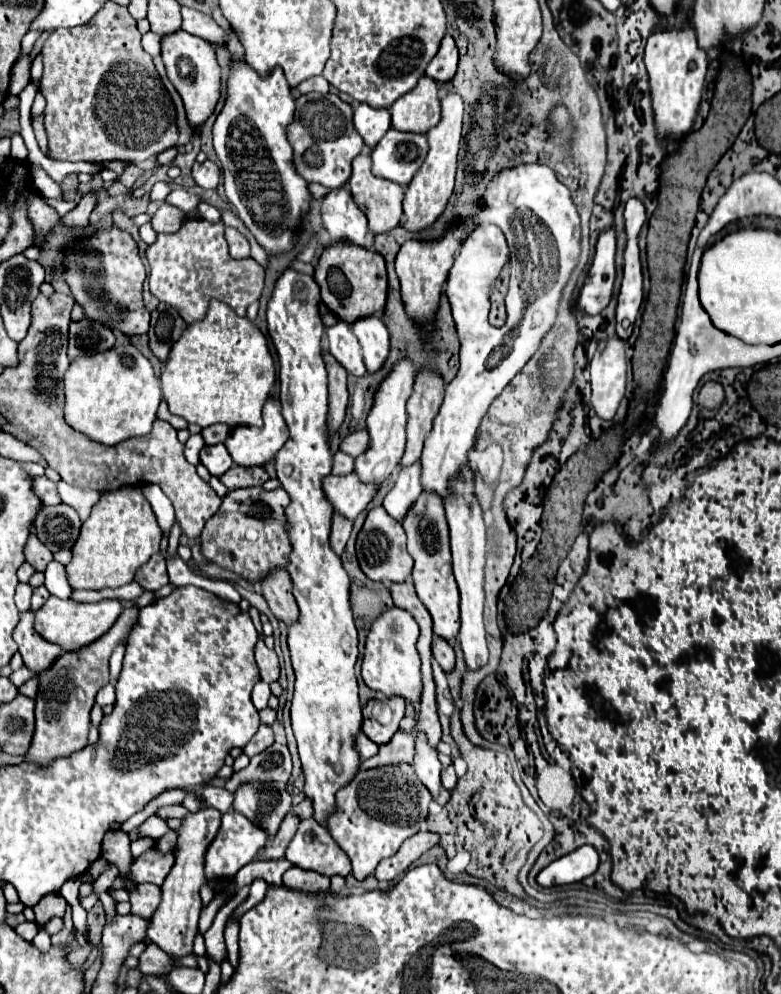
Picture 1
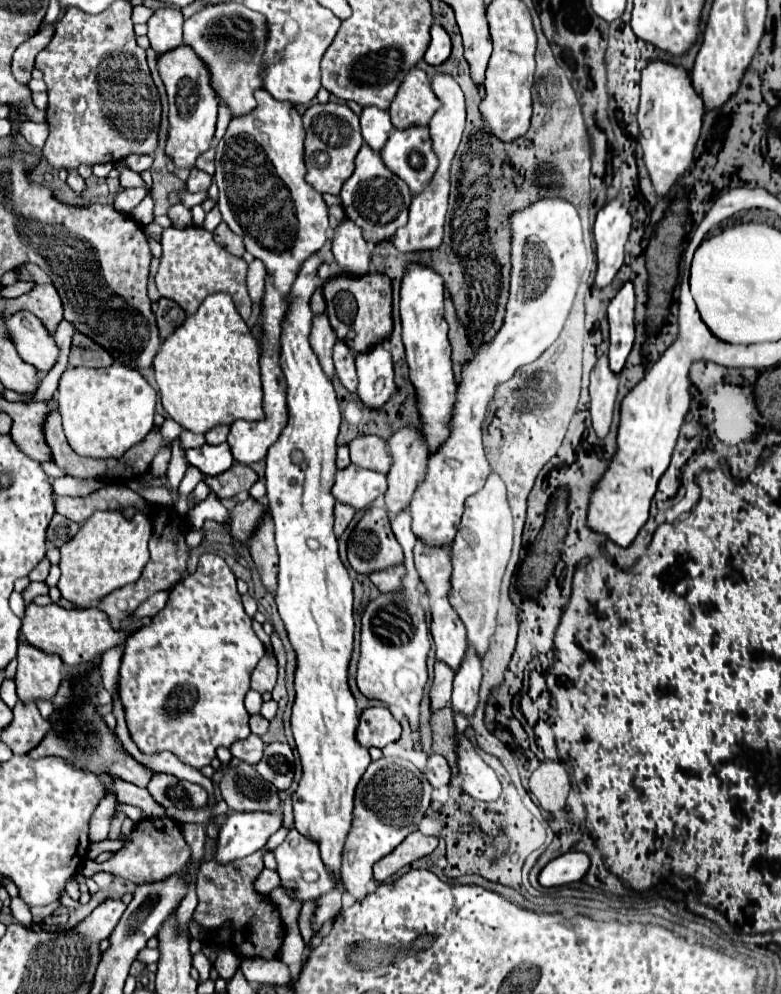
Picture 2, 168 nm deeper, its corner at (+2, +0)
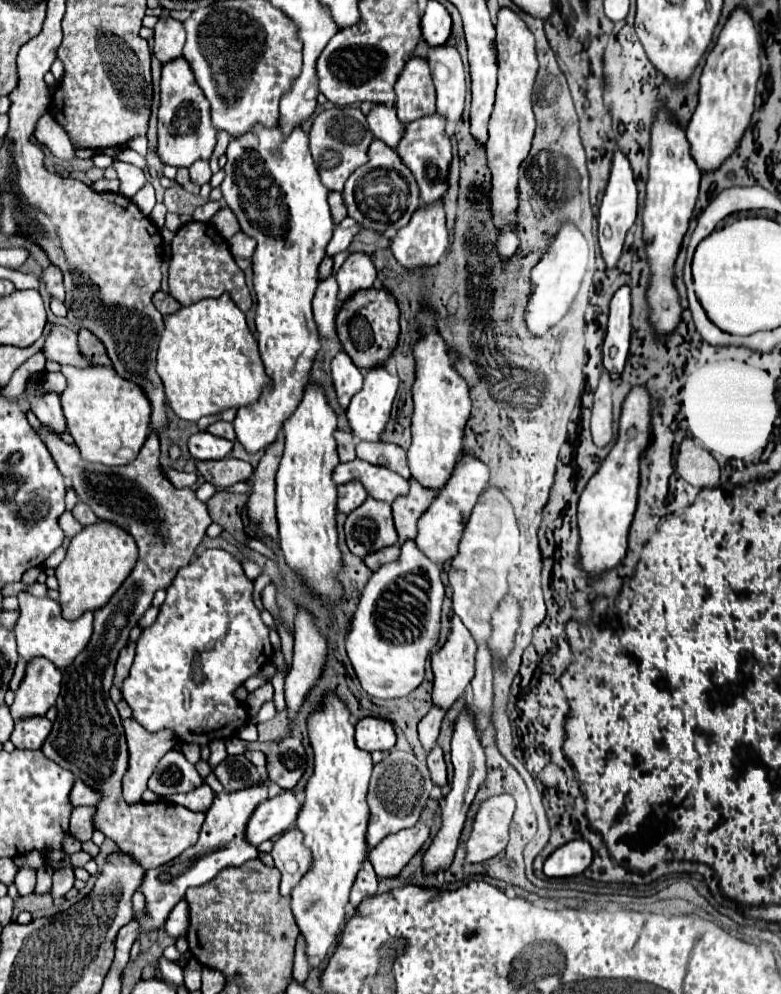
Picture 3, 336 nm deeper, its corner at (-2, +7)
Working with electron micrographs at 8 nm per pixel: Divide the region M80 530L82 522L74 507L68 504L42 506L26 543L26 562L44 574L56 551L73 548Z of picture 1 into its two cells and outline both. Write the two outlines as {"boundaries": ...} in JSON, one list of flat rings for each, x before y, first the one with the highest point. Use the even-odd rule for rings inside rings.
{"boundaries":[[[59,504,54,506,42,506,35,519,33,532,41,543,47,546,54,554,61,549,71,549,78,539,80,530,82,530,82,522,80,521,77,511,68,504]],[[31,532,24,550,26,562,35,569,36,572,44,574,47,564,53,559,52,551,41,543,34,532]]]}

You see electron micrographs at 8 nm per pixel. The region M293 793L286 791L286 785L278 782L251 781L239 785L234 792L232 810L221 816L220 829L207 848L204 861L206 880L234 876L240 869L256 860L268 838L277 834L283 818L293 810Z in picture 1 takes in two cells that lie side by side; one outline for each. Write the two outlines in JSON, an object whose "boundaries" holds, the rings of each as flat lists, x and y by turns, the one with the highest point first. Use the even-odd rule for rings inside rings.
{"boundaries":[[[251,781,235,790,232,810,261,826,270,838,277,834,285,815,292,812,293,797,282,783]],[[230,810,228,813,223,813,221,818,220,829,205,855,204,873,207,881,214,878,220,881,234,876,248,863,256,860,256,856,268,842,267,831,238,811]]]}

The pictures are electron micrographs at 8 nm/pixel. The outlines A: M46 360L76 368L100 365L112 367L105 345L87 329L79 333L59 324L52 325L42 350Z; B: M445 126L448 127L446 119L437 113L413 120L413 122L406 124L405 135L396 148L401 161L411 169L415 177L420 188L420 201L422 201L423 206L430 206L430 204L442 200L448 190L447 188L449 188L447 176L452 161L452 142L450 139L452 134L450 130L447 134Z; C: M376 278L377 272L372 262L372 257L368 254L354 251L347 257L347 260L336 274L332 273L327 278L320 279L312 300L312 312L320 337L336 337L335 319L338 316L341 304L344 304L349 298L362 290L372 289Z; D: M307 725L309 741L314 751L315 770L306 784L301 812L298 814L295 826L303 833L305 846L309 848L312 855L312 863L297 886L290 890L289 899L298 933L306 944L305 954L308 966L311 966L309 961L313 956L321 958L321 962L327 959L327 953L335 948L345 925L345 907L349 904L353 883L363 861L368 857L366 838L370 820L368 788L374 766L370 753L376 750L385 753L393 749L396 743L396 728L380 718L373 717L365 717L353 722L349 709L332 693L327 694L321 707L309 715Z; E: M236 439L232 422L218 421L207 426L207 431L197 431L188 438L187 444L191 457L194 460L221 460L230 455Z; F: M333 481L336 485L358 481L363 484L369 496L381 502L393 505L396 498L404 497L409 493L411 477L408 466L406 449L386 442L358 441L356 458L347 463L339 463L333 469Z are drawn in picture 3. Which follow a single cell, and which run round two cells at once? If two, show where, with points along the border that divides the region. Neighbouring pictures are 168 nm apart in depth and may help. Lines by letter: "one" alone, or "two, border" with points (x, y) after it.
A: two, border (78, 334), (77, 343), (79, 350), (94, 364)
B: one
C: two, border (336, 274), (337, 301), (340, 304)
D: two, border (354, 722), (354, 744), (358, 748), (370, 752)
E: two, border (205, 431), (219, 436), (233, 441)
F: two, border (356, 457), (369, 461), (374, 465), (382, 465), (408, 479)

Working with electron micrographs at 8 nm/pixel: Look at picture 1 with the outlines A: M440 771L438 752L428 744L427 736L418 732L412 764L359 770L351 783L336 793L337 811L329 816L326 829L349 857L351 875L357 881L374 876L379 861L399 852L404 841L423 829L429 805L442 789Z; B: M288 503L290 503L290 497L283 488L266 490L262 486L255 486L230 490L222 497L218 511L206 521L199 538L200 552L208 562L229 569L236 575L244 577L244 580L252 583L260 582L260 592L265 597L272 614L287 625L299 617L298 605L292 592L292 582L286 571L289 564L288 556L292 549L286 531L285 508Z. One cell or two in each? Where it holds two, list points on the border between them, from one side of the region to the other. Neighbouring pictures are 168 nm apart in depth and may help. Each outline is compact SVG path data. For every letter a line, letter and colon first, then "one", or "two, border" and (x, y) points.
A: two, border (412, 763), (416, 776), (432, 798)
B: two, border (285, 568), (272, 568), (260, 579), (260, 582)

